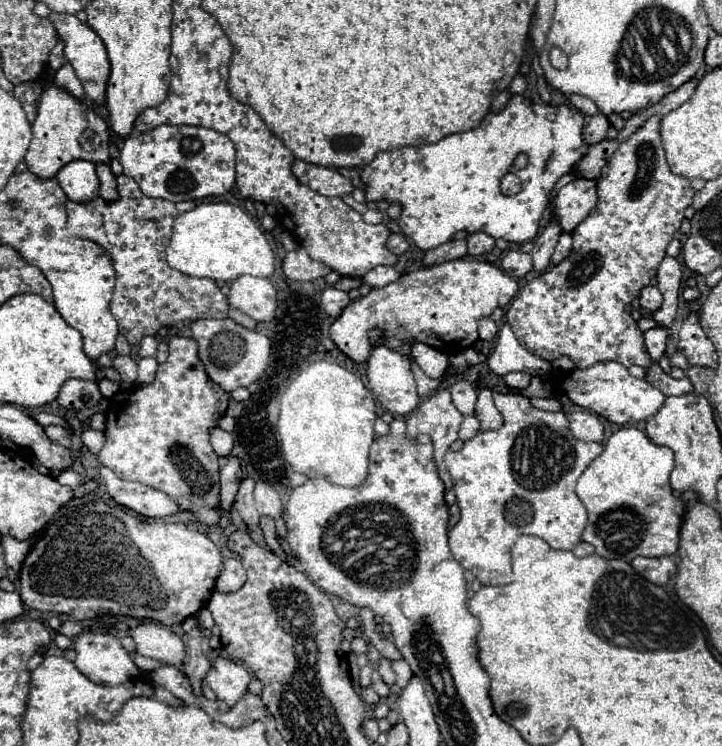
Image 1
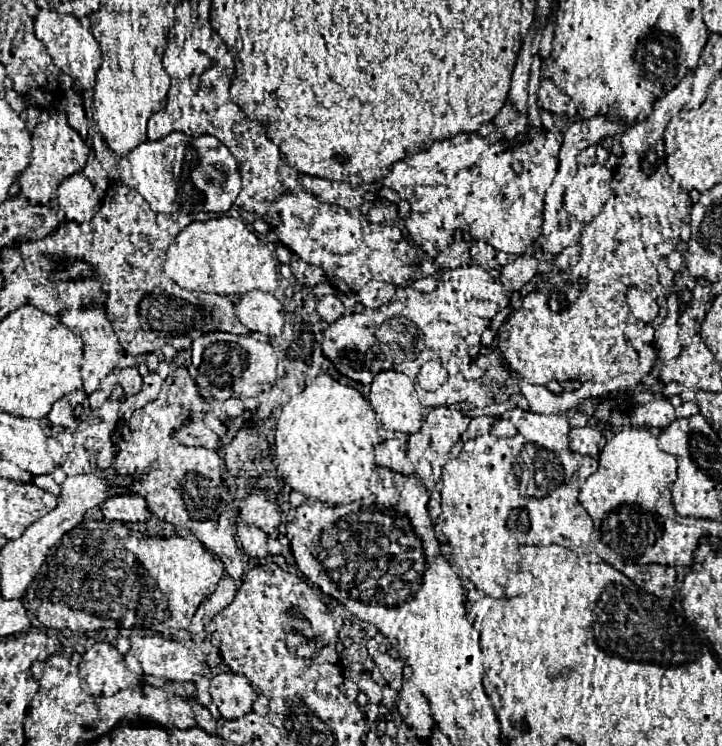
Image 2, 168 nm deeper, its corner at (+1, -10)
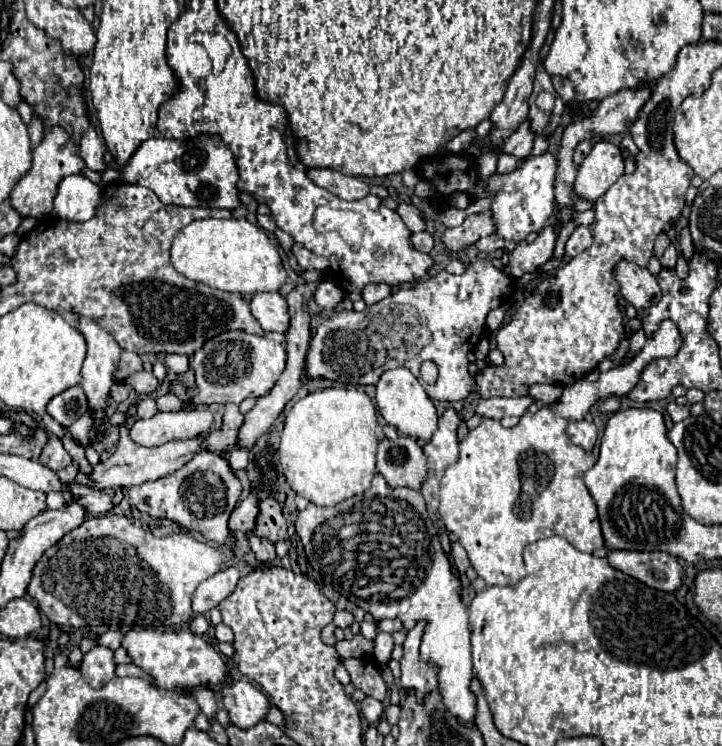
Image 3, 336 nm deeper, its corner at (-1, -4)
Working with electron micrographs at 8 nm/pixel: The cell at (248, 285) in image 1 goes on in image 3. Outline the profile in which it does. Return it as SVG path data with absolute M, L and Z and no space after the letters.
M278 292L254 294L254 298L250 302L250 310L252 310L252 316L260 322L264 332L284 334L290 326L286 298L282 298Z

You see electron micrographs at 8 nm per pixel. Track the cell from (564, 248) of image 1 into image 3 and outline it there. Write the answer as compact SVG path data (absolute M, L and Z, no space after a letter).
M576 226L576 230L570 234L570 238L568 238L568 242L566 242L564 256L574 258L574 256L578 256L580 252L584 252L592 242L594 242L594 236L592 236L590 226Z

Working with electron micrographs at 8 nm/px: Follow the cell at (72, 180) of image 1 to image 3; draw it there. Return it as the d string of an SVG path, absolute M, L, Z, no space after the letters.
M70 174L58 186L52 214L62 220L86 222L96 214L100 200L102 190L98 184L90 182L82 174Z

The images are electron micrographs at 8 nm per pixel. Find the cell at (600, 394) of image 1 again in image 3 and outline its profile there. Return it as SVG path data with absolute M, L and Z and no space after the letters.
M670 402L670 404L668 404L668 414L672 416L674 422L682 422L684 418L690 416L690 406L688 406L688 404L686 404L686 406L678 406L676 402Z

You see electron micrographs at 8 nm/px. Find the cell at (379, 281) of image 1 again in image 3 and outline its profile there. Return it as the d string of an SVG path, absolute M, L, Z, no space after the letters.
M368 284L364 290L362 290L362 298L368 306L384 300L386 296L392 294L392 288L388 284Z

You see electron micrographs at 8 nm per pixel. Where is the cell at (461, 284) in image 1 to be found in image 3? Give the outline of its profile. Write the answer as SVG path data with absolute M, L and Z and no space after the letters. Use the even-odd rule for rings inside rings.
M480 258L470 264L470 268L460 274L448 274L446 270L438 272L436 276L430 276L428 280L416 282L412 288L398 288L392 292L388 298L366 306L364 312L338 312L330 318L326 318L318 328L316 334L310 340L310 348L306 354L306 380L314 378L326 378L342 384L376 384L378 378L390 370L404 366L412 370L416 378L420 378L420 364L430 360L438 366L438 378L436 382L424 384L428 396L432 400L440 402L458 402L464 400L470 392L474 392L474 380L470 376L470 362L468 362L468 352L472 346L478 342L478 338L484 332L484 320L486 314L492 308L502 306L510 296L514 294L514 282L510 276L506 276L502 270L494 268L490 260ZM426 326L430 330L432 340L426 344Z

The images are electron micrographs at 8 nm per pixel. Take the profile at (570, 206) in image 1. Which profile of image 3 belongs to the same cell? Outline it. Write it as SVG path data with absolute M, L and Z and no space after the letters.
M600 140L578 168L574 190L580 198L596 202L624 174L624 158L620 146Z

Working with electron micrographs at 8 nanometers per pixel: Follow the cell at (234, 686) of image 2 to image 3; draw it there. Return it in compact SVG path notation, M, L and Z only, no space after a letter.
M244 680L224 688L222 704L228 710L232 724L242 730L248 730L266 720L266 714L270 712L270 702L266 694Z

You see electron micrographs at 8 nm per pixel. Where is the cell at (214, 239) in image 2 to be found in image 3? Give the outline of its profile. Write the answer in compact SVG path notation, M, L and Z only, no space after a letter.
M194 220L176 234L170 252L172 264L180 274L224 292L278 292L288 276L282 266L278 246L260 226L248 220Z

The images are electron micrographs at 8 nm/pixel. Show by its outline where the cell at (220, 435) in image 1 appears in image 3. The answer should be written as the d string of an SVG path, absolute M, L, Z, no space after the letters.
M210 410L158 412L150 420L138 420L130 428L130 438L140 446L162 446L172 440L186 440L202 436L212 426Z

